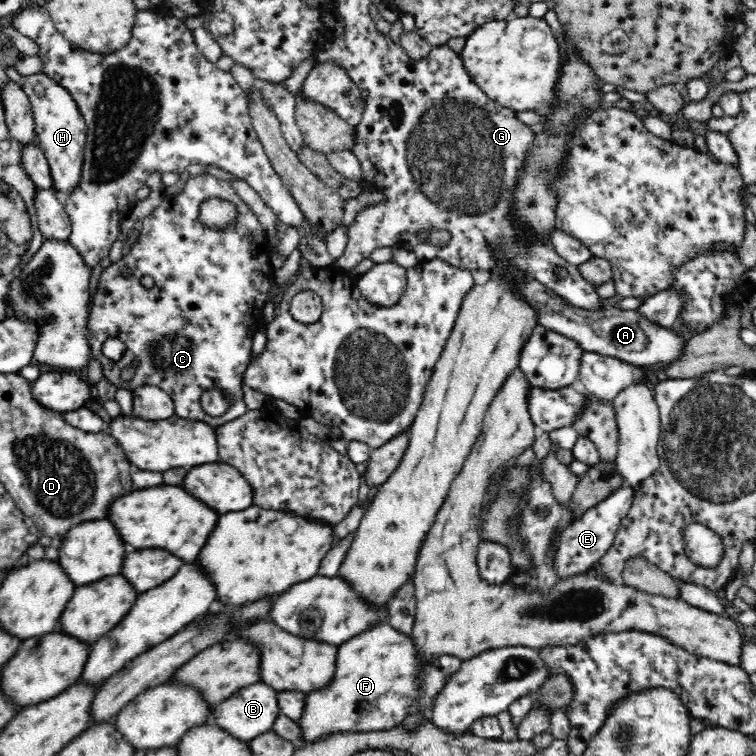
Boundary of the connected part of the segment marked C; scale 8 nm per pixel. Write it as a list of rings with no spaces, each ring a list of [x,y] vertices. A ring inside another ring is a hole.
[[[208,173],[194,177],[186,175],[183,181],[185,186],[182,191],[178,192],[176,196],[163,194],[163,201],[160,206],[156,207],[147,217],[142,219],[143,227],[139,237],[134,246],[130,248],[130,253],[125,256],[125,267],[128,268],[130,275],[124,276],[122,274],[120,264],[110,263],[98,279],[98,288],[101,293],[97,294],[91,302],[90,320],[88,320],[88,341],[90,341],[90,352],[92,356],[98,359],[102,365],[103,376],[118,389],[127,389],[132,392],[136,388],[139,388],[139,386],[158,386],[164,393],[172,397],[175,414],[180,418],[204,421],[212,428],[218,428],[218,426],[222,426],[222,424],[226,424],[226,422],[242,416],[242,414],[248,410],[243,399],[243,378],[245,370],[252,362],[251,346],[254,336],[256,336],[257,332],[264,332],[266,329],[266,324],[262,319],[264,317],[264,305],[266,304],[266,300],[268,300],[268,292],[270,292],[270,288],[272,288],[273,281],[275,280],[275,269],[272,267],[272,263],[270,263],[272,245],[269,242],[266,229],[260,224],[260,221],[257,219],[254,211],[249,207],[249,204],[244,202],[242,197],[238,196],[236,190],[231,186],[230,181],[221,180]],[[210,197],[228,200],[236,205],[238,216],[236,216],[236,222],[234,222],[232,226],[226,226],[226,228],[222,228],[222,230],[215,230],[215,228],[208,228],[200,224],[198,220],[199,208],[201,204]],[[144,276],[151,276],[153,278],[154,286],[152,288],[146,288],[142,285],[140,280],[142,280]],[[107,338],[119,338],[124,342],[126,349],[120,360],[111,360],[102,353],[102,344],[104,344]],[[126,366],[134,366],[135,368],[135,375],[129,381],[122,380],[122,377],[120,377],[122,369],[126,368]],[[206,390],[224,390],[232,397],[232,402],[230,402],[228,410],[226,410],[222,416],[210,416],[204,412],[204,409],[201,407],[201,394],[206,392]]]

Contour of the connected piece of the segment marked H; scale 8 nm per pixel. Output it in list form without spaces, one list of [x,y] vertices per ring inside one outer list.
[[[44,73],[25,76],[22,78],[22,87],[30,99],[30,106],[35,118],[37,143],[50,165],[52,182],[55,183],[52,192],[64,199],[65,196],[74,192],[74,188],[78,188],[78,182],[82,176],[84,150],[87,142],[84,116],[78,108],[78,103],[74,101],[74,97],[70,95],[70,91]]]

